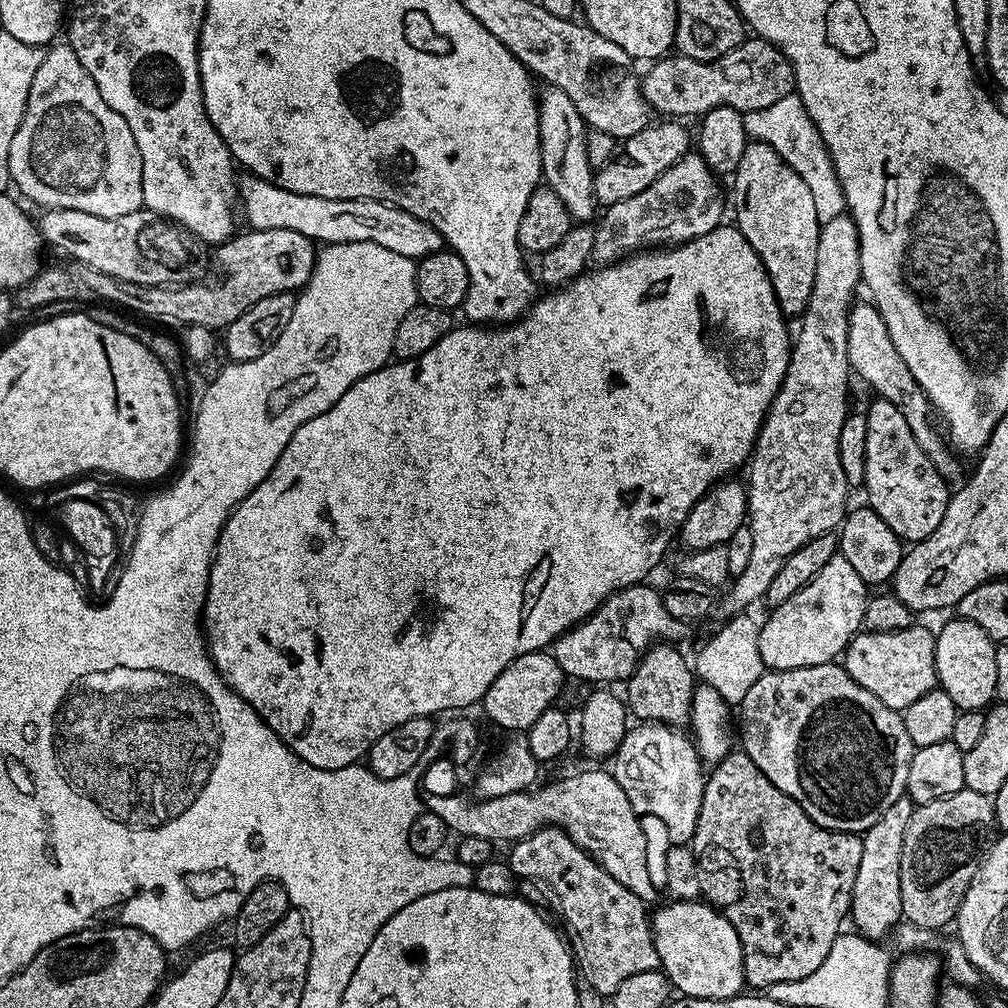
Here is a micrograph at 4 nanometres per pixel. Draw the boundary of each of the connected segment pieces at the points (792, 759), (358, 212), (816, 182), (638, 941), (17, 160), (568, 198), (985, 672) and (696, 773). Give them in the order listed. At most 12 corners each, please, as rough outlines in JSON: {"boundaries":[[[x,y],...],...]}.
{"boundaries":[[[839,663],[765,670],[742,750],[818,826],[905,795],[903,715]],[[238,184],[247,227],[324,246],[374,242],[423,258],[445,247],[426,220],[382,200]],[[799,93],[745,113],[749,139],[803,178],[821,225],[847,209]],[[563,828],[506,856],[611,998],[660,968],[650,912]],[[71,46],[45,55],[10,142],[41,209],[144,208],[142,154]],[[541,87],[542,180],[573,221],[598,208],[574,102]],[[952,618],[935,633],[936,678],[957,709],[996,695],[996,644]],[[637,723],[610,771],[676,846],[698,826],[706,770],[679,727]]]}

